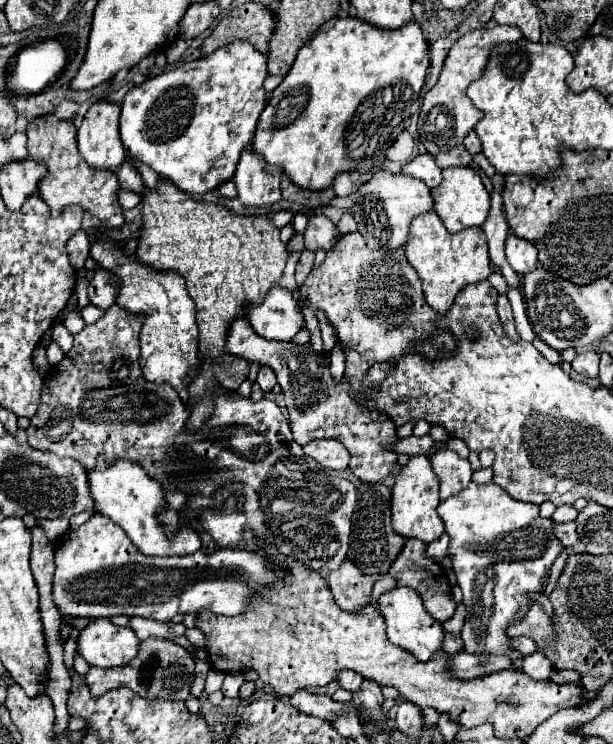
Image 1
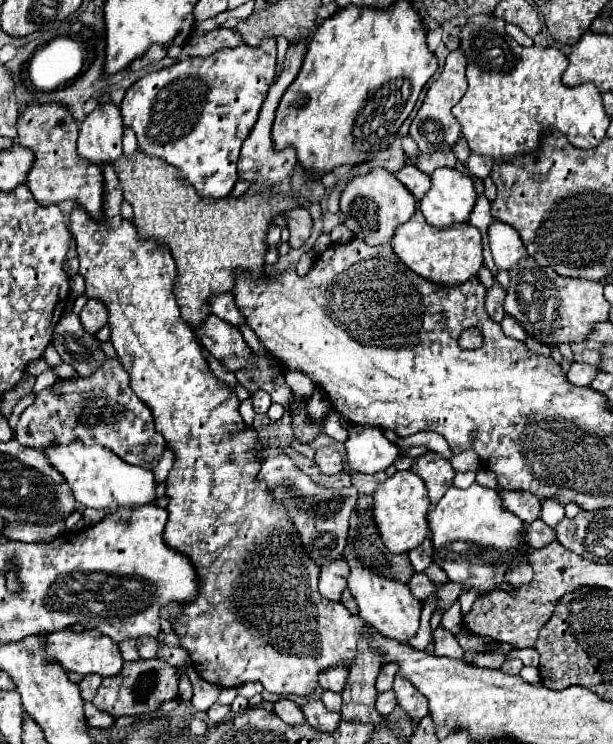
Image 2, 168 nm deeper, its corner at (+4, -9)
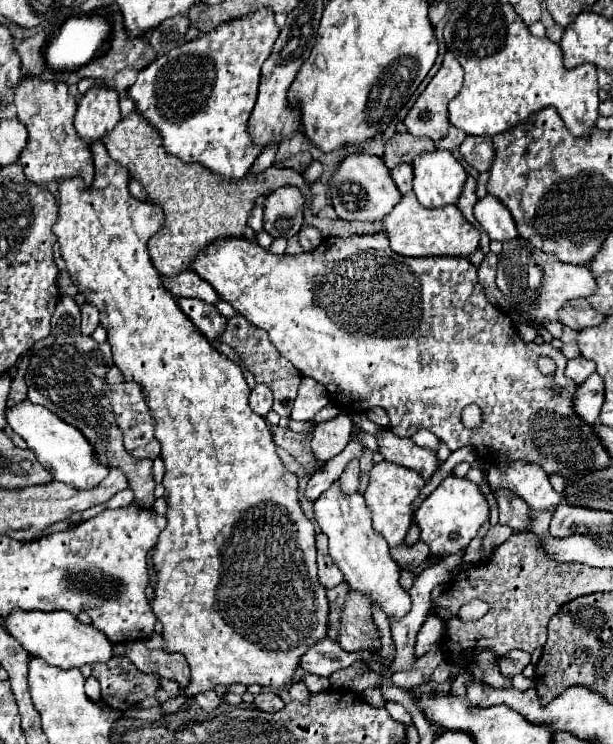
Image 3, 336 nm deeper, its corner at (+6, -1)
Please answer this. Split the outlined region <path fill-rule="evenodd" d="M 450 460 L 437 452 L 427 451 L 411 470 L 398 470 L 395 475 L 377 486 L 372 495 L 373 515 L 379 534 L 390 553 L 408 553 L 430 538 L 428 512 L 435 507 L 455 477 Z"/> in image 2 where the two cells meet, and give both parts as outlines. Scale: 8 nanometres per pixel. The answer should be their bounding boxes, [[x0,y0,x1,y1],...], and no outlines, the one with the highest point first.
[[410,450,456,507],[372,470,431,553]]

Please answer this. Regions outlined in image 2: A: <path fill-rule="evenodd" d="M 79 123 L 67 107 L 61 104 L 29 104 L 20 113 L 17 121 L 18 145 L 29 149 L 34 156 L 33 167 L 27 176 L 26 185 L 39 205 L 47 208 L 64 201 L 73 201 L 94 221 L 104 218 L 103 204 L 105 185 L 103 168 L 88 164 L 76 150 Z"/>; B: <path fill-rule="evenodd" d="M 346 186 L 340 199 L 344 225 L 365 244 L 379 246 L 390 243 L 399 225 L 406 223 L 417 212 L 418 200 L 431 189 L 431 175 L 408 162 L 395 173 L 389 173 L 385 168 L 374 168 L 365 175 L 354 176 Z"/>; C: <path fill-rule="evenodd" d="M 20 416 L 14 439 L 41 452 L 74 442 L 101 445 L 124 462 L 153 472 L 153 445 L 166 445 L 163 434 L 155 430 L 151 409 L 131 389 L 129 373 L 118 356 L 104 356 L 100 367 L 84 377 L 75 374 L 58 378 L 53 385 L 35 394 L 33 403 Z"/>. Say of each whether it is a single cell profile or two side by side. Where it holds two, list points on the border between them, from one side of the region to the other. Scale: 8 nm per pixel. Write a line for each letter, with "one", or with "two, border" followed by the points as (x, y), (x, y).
A: one
B: two, border (394, 173), (394, 176), (418, 199)
C: one

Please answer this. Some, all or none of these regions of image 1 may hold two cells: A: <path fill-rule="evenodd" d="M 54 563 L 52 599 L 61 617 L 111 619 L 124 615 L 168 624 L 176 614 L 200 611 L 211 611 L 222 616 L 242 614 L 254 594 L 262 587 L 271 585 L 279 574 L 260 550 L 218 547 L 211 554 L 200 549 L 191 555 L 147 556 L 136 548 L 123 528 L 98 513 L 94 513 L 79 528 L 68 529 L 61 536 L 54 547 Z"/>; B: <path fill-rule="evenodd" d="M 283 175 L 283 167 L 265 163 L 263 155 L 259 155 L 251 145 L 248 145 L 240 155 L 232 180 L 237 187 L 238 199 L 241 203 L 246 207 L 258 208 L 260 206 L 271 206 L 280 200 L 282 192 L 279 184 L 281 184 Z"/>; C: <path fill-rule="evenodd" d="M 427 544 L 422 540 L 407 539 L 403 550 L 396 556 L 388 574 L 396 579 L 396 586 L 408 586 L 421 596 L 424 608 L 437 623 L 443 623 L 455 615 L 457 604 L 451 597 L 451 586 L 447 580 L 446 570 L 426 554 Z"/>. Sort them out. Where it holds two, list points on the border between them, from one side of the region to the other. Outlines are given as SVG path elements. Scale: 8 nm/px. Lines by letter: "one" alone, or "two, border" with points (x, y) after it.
A: one
B: one
C: one

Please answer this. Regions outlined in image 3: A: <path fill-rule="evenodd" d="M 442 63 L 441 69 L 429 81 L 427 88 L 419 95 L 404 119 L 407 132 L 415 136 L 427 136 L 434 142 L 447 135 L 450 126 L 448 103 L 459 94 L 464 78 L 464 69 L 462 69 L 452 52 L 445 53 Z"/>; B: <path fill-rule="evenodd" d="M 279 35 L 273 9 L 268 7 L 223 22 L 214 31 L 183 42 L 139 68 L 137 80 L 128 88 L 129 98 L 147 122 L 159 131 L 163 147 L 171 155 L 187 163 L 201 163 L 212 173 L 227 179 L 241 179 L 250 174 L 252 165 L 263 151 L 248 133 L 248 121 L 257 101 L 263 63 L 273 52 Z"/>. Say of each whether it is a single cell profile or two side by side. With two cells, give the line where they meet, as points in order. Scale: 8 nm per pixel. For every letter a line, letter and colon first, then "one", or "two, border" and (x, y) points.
A: one
B: one

